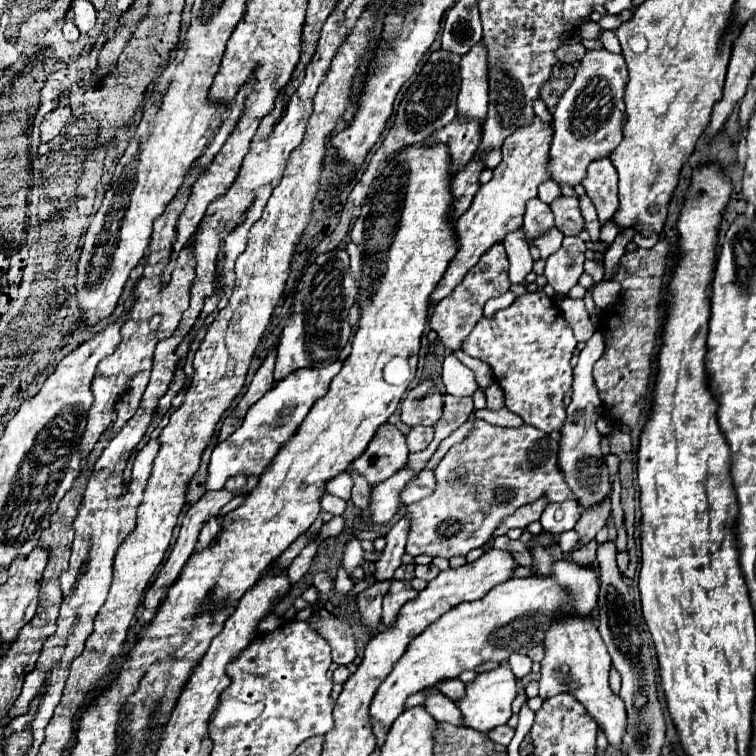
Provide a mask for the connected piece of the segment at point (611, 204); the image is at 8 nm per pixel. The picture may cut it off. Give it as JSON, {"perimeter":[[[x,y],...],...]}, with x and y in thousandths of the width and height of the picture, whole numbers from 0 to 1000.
{"perimeter":[[[804,209],[786,212],[770,238],[775,257],[788,272],[794,296],[802,296],[817,278],[817,230]]]}

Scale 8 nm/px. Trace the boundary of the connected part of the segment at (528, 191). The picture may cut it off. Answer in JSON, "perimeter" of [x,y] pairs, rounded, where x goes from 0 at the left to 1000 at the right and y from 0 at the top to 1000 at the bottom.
{"perimeter":[[[706,153],[704,164],[696,164],[693,169],[685,169],[677,180],[667,185],[667,209],[661,220],[653,225],[653,233],[646,243],[635,246],[632,257],[627,259],[622,275],[603,291],[603,310],[608,317],[608,328],[603,339],[598,341],[598,349],[593,352],[587,368],[571,386],[571,399],[582,399],[590,394],[616,365],[616,360],[635,344],[635,339],[651,328],[656,320],[664,320],[667,312],[677,304],[685,304],[690,296],[693,275],[701,262],[706,262],[712,254],[709,249],[725,238],[725,196],[730,188],[730,161],[717,161],[712,153]]]}

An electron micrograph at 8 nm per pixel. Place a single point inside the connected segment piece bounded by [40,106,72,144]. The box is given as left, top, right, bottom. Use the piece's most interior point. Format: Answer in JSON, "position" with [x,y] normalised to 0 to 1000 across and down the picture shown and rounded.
{"position":[71,161]}

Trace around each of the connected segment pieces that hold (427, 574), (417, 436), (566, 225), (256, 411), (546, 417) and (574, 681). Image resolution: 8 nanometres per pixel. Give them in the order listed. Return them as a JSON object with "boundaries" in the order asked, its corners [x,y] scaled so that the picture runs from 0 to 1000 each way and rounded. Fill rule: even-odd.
{"boundaries":[[[[569,746],[569,749],[550,749],[550,765],[558,765],[563,770],[574,767],[579,759],[582,759],[582,754],[574,746]]],[[[550,563],[550,566],[542,569],[537,585],[540,585],[542,598],[556,598],[571,585],[571,579],[574,579],[574,566],[569,566],[569,563]]],[[[741,259],[728,270],[733,280],[733,296],[746,312],[762,312],[772,304],[772,288],[765,275],[765,259]]],[[[442,479],[431,487],[402,487],[378,497],[357,519],[352,519],[328,542],[320,563],[283,593],[275,616],[272,648],[294,648],[299,635],[317,624],[323,624],[325,630],[344,630],[354,619],[360,606],[368,601],[373,587],[389,577],[389,571],[410,545],[413,534],[434,519],[437,505],[450,492],[450,487],[450,479]]],[[[717,384],[683,392],[683,397],[656,413],[651,421],[635,421],[630,434],[614,450],[611,463],[643,479],[661,513],[667,516],[667,540],[688,548],[693,561],[709,563],[717,571],[741,569],[746,545],[746,521],[757,511],[754,474],[762,460],[757,434],[743,421],[743,413]]],[[[743,815],[735,817],[728,825],[728,833],[722,833],[720,839],[720,870],[714,876],[714,923],[722,926],[728,921],[743,918],[743,915],[754,915],[762,926],[767,926],[767,931],[772,931],[772,937],[778,937],[778,944],[791,955],[791,960],[802,968],[804,981],[820,992],[823,984],[823,974],[828,968],[828,937],[825,929],[820,926],[817,918],[812,918],[804,907],[804,886],[807,886],[807,865],[802,860],[802,852],[794,844],[794,836],[788,831],[788,823],[780,815]]]]}

